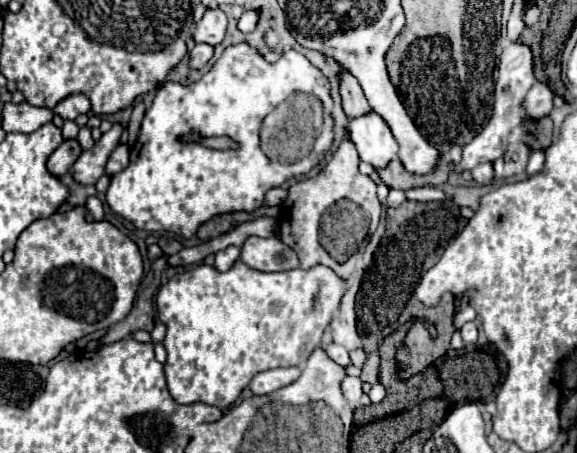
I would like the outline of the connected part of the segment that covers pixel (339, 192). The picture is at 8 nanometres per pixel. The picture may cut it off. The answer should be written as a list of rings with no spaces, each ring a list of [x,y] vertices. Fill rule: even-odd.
[[[345,136],[345,140],[341,142],[341,146],[337,148],[337,152],[333,154],[331,162],[315,176],[315,178],[307,178],[307,180],[301,180],[297,184],[293,184],[289,188],[289,196],[287,196],[287,202],[285,202],[285,210],[281,210],[281,220],[279,220],[279,238],[289,244],[299,260],[301,260],[301,268],[311,268],[311,266],[317,266],[317,264],[323,264],[323,266],[329,266],[339,278],[343,280],[349,280],[353,270],[355,270],[355,256],[351,256],[347,262],[339,264],[335,262],[319,244],[319,238],[317,238],[317,232],[319,232],[319,222],[321,222],[321,216],[323,212],[335,204],[337,200],[341,198],[347,198],[355,204],[359,204],[363,210],[369,212],[369,218],[371,218],[371,224],[369,224],[369,236],[375,232],[377,224],[379,224],[379,216],[381,216],[381,204],[377,200],[377,186],[375,182],[369,178],[369,176],[363,176],[359,170],[357,170],[357,164],[359,164],[359,156],[357,156],[357,150],[353,148],[353,142],[349,140],[349,136]]]

